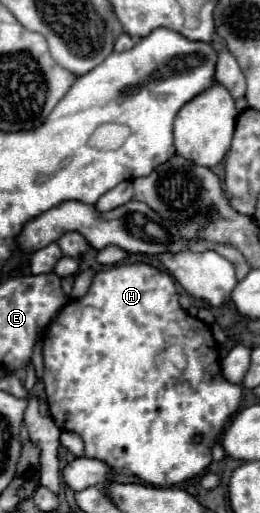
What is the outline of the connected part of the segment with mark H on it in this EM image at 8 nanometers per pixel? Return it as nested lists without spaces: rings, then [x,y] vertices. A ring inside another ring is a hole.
[[[124,263],[118,267],[112,267],[108,271],[98,271],[98,275],[92,281],[92,287],[88,289],[88,293],[80,299],[74,299],[70,303],[66,303],[58,315],[54,317],[54,321],[46,327],[44,331],[44,343],[42,343],[42,355],[44,355],[44,383],[46,383],[46,395],[48,395],[48,405],[50,405],[50,415],[56,421],[56,425],[64,431],[72,431],[78,433],[84,439],[86,457],[92,459],[100,459],[104,461],[108,467],[114,469],[124,469],[130,471],[132,475],[136,475],[138,479],[142,479],[144,483],[150,485],[158,485],[158,487],[172,487],[178,485],[182,481],[188,481],[200,473],[206,471],[206,467],[212,463],[212,445],[218,441],[220,433],[226,429],[228,421],[232,419],[232,415],[238,411],[240,407],[240,399],[242,399],[242,389],[240,385],[230,383],[220,369],[220,353],[218,353],[218,343],[212,337],[212,331],[206,323],[202,323],[196,317],[190,317],[178,303],[178,293],[176,293],[176,285],[174,279],[164,273],[158,271],[156,267],[148,265],[148,263]],[[172,343],[182,343],[188,351],[188,367],[184,373],[184,381],[182,377],[168,377],[166,375],[166,365],[162,367],[154,367],[154,351],[158,351],[164,345],[172,345]],[[194,435],[202,435],[200,443],[194,443]]]

